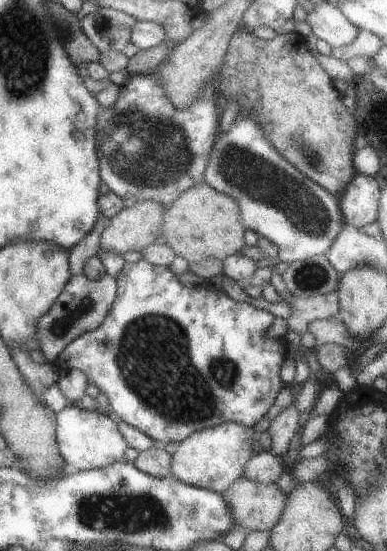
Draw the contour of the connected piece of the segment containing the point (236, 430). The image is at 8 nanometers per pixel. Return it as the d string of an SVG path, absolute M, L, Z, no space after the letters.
M233 422L193 432L176 444L175 453L171 456L170 476L187 486L225 494L243 477L245 464L253 456L256 439L258 434L254 428L245 428Z

